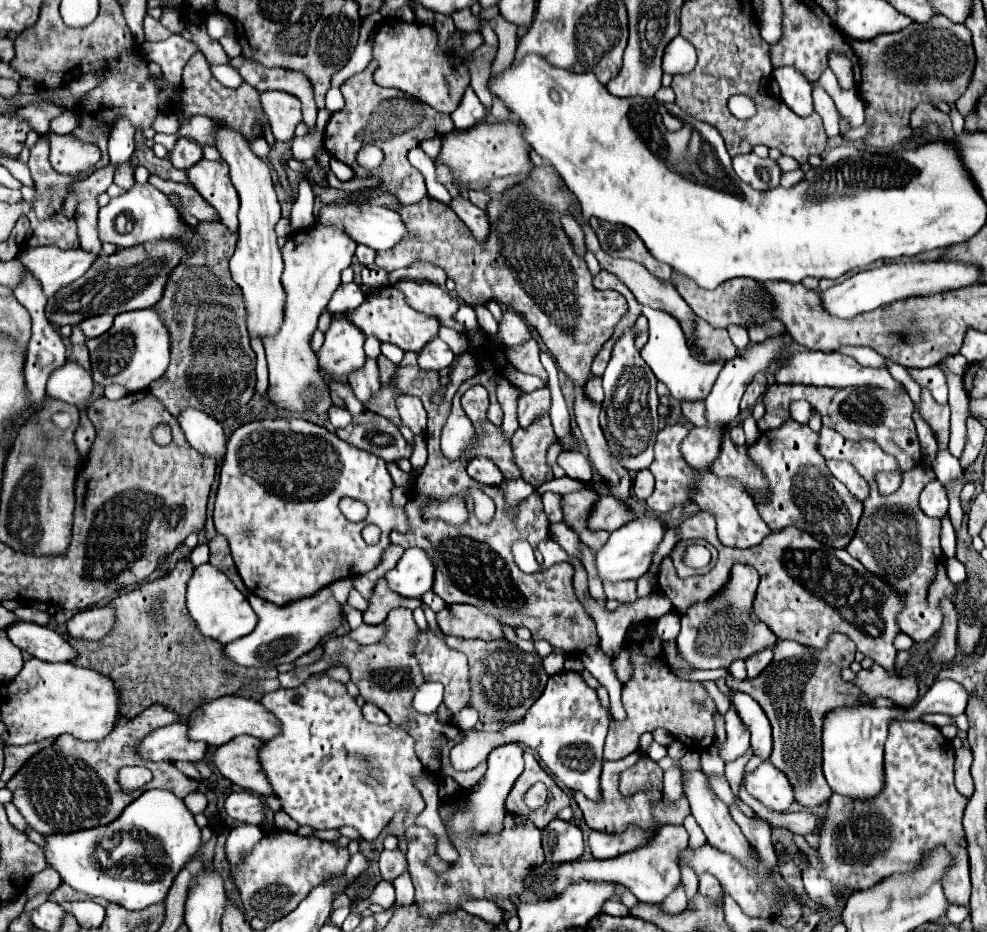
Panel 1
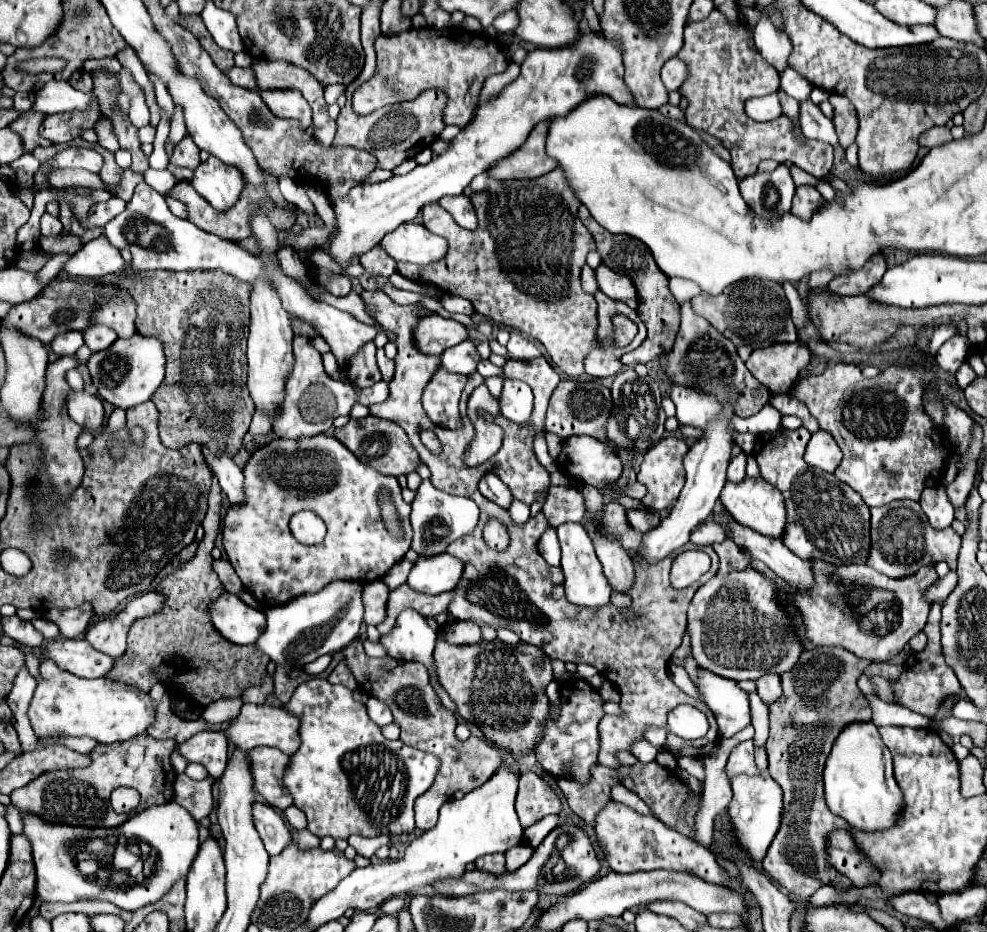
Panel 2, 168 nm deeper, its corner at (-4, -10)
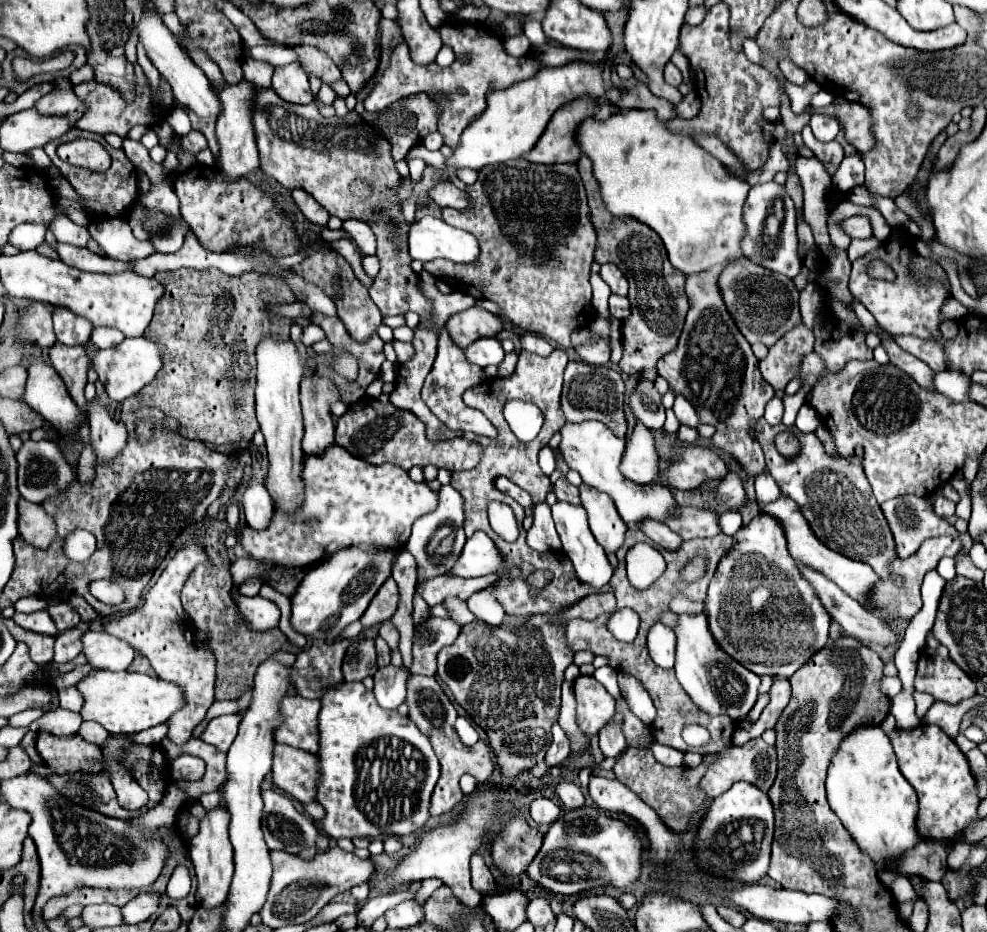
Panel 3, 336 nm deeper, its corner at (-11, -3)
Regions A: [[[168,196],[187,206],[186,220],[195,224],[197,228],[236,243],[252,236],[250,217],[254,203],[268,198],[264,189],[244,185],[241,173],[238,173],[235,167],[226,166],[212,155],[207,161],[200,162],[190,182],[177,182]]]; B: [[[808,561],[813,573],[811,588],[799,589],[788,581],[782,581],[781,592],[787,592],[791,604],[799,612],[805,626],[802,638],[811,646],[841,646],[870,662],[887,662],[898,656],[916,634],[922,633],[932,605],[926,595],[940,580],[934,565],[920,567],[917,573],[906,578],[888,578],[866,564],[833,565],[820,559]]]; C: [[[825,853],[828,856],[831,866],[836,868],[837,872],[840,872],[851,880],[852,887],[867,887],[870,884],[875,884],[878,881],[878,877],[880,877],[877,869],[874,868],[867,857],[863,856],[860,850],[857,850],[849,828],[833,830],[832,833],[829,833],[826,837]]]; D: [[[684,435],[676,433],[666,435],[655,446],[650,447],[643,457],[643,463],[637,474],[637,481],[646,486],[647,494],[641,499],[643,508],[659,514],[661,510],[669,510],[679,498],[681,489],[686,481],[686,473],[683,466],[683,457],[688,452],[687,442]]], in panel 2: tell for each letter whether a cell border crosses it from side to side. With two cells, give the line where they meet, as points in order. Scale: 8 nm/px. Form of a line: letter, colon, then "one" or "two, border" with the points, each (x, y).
A: two, border (190, 182), (192, 187), (218, 211), (224, 211), (235, 205), (244, 185)
B: one
C: one
D: one

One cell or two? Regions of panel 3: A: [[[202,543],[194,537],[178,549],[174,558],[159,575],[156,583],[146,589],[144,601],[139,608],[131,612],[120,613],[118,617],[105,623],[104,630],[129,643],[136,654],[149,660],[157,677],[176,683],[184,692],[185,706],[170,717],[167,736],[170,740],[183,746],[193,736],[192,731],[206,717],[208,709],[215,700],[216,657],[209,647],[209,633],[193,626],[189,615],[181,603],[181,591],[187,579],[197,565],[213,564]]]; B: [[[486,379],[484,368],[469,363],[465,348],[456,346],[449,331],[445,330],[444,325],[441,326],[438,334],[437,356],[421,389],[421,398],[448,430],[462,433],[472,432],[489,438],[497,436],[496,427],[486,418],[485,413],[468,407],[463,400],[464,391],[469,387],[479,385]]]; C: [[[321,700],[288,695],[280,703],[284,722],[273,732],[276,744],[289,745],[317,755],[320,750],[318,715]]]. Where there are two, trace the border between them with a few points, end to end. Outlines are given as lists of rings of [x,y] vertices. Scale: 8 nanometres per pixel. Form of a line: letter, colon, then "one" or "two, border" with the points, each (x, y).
A: one
B: one
C: one

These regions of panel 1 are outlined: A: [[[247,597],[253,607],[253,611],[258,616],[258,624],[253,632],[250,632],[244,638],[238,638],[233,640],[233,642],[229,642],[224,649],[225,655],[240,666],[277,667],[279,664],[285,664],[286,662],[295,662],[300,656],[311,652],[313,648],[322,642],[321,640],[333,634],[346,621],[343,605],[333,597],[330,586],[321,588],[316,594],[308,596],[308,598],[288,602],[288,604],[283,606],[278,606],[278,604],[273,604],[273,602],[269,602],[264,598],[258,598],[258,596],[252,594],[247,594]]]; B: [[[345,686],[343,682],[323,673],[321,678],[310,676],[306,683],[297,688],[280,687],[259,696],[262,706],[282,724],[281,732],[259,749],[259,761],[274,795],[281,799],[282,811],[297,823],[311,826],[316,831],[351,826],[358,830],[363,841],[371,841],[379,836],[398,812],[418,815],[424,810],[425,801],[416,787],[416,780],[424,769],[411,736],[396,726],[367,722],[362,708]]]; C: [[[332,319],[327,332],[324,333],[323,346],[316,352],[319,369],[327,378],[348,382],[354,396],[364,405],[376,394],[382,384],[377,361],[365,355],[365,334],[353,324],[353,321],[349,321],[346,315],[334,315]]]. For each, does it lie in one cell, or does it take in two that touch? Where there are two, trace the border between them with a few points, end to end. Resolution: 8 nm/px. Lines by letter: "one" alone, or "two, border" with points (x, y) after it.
A: one
B: one
C: two, border (367, 357), (360, 367), (354, 369), (348, 375), (346, 380)

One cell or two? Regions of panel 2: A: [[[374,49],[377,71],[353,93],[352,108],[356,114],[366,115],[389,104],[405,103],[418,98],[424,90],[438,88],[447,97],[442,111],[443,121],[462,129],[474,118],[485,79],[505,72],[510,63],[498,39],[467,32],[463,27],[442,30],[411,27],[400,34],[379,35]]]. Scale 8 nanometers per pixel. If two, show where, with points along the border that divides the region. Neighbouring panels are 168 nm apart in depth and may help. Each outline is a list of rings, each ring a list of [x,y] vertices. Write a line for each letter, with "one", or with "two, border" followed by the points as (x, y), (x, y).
A: one

